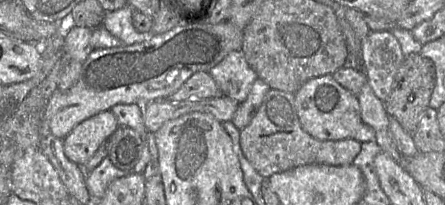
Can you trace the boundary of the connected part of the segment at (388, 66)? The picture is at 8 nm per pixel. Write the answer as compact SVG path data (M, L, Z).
M371 31L361 39L361 65L374 94L383 102L389 97L398 69L405 59L391 31Z

